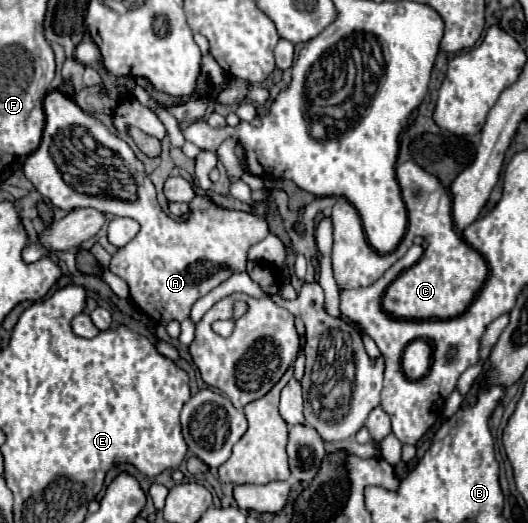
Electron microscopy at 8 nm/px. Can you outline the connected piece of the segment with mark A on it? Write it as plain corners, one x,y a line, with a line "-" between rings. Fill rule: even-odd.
54,90
44,100
46,126
42,134
42,142
34,154
28,156
24,164
26,178
34,184
34,188
42,194
42,198
50,200
54,206
62,210
74,208
94,208
108,216
130,216
140,224
140,232
132,240
130,246
120,248
110,262
110,272
124,278
130,286
132,302
154,322
166,326
170,320
184,320
190,316
190,308
218,284
228,280
236,272
246,270
246,252
252,244
260,242
268,236
268,224
264,218
250,212
236,212
226,208
216,208
208,198
196,196
190,202
190,214
186,220
168,218
154,192
154,184
144,172
144,164
134,156
132,148
112,134
96,116
86,114
74,100
66,98
62,92

